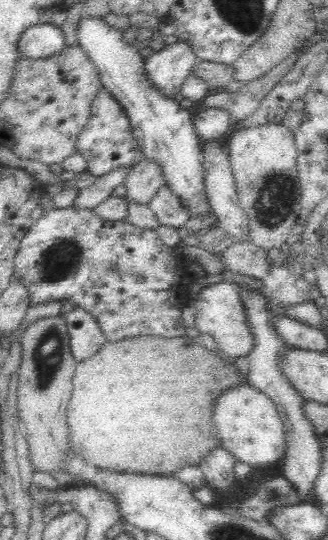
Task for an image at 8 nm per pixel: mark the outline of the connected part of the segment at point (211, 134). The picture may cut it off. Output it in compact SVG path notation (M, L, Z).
M209 107L196 112L192 116L192 122L202 142L224 139L235 127L231 114L219 107Z

